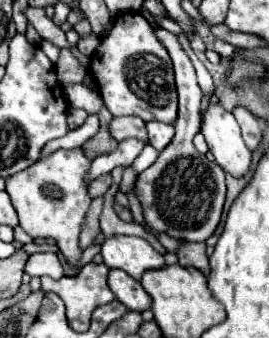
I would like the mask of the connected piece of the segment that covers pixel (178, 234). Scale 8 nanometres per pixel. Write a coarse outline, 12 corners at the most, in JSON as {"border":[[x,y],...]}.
{"border":[[177,36],[175,138],[139,174],[151,230],[205,242],[225,204],[225,172],[193,146],[203,94]]}

